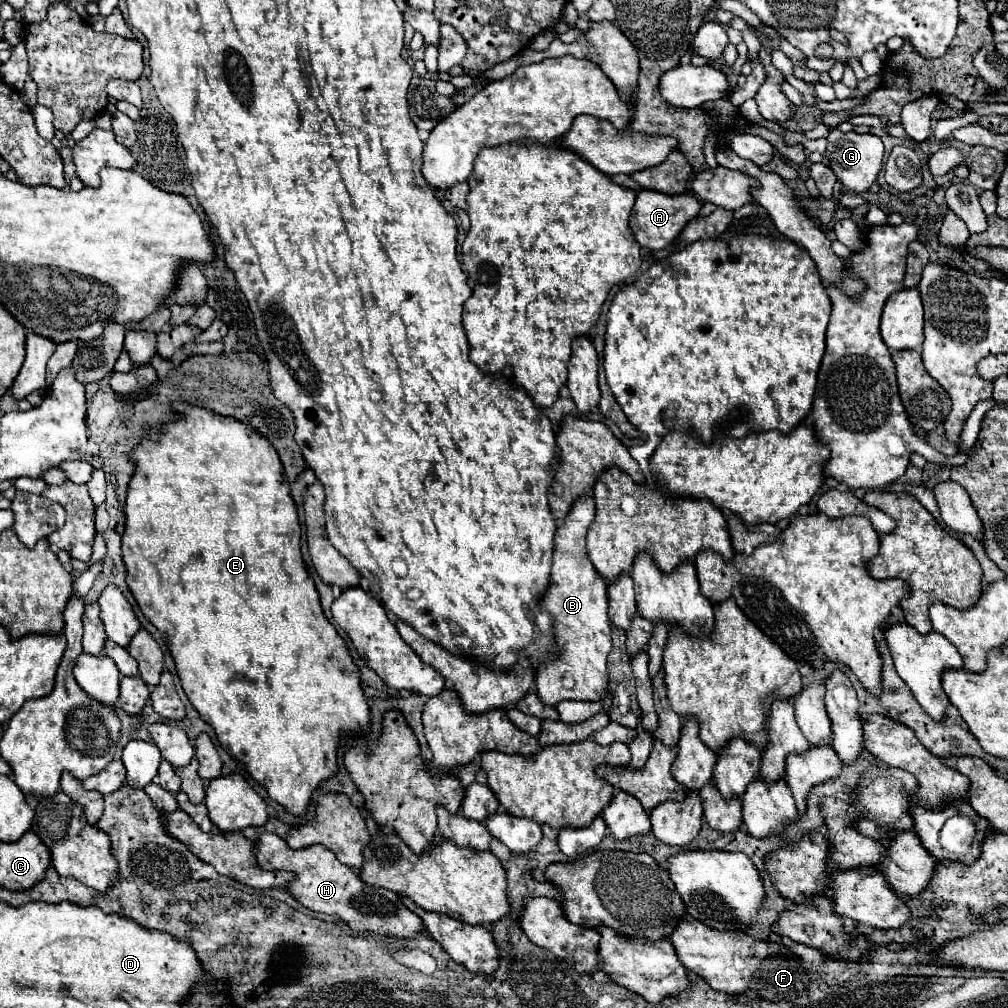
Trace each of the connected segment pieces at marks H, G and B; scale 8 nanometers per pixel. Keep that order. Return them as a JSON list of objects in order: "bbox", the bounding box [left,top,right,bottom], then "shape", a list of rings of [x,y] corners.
[{"bbox":[256,833,426,939],"shape":[[[264,833],[256,841],[256,857],[258,865],[268,871],[272,869],[294,871],[296,879],[288,883],[290,893],[310,911],[332,915],[344,921],[354,931],[370,931],[404,939],[414,939],[416,935],[426,931],[426,927],[422,927],[422,919],[418,919],[418,915],[412,913],[396,893],[390,893],[388,889],[370,887],[368,883],[364,883],[358,871],[340,863],[328,847],[316,845],[306,849],[290,849],[284,839],[272,833]]]},{"bbox":[824,127,884,195],"shape":[[[836,127],[830,131],[830,135],[826,139],[828,139],[828,147],[826,147],[824,155],[828,157],[830,169],[836,173],[842,187],[856,195],[868,191],[882,169],[882,159],[884,159],[882,139],[876,135],[870,135],[870,133],[866,133],[866,135],[856,135],[854,131],[840,133]]]},{"bbox":[536,497,612,707],"shape":[[[580,497],[574,507],[570,509],[570,515],[566,517],[564,525],[556,531],[556,549],[554,549],[554,567],[552,567],[552,579],[548,585],[548,591],[542,597],[542,609],[548,611],[554,617],[554,631],[556,641],[564,647],[564,651],[554,659],[554,663],[546,663],[538,667],[536,673],[536,693],[548,707],[556,707],[560,701],[576,699],[576,701],[604,701],[608,697],[608,653],[612,649],[612,629],[610,629],[610,617],[608,617],[608,585],[598,575],[594,565],[588,559],[586,553],[586,533],[596,517],[596,507],[592,497]]]}]

